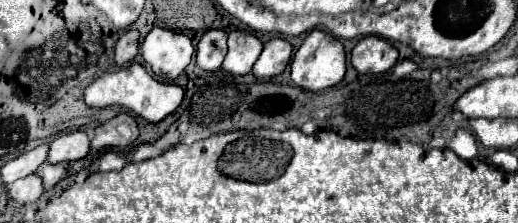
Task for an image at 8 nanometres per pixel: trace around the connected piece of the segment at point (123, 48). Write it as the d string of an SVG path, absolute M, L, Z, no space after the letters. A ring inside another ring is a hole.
M130 29L128 33L124 33L116 45L116 65L128 65L136 59L138 55L138 37L140 33L136 29Z

